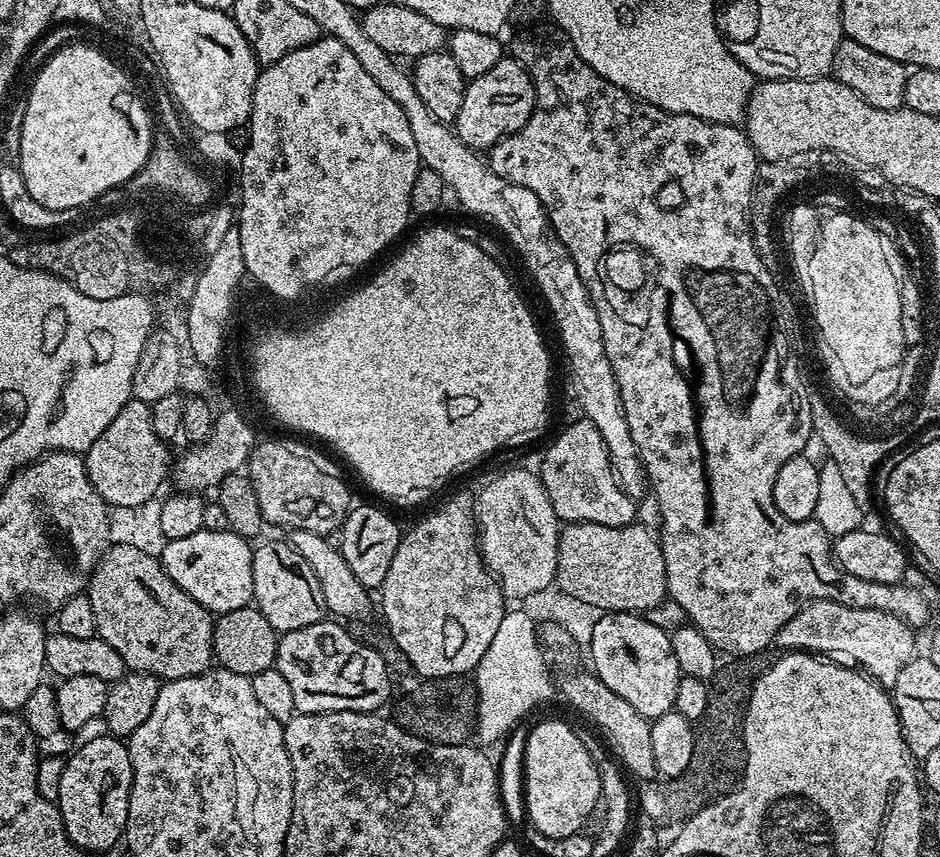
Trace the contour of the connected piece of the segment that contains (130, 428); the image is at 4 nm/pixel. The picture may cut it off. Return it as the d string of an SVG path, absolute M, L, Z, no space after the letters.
M133 398L118 410L118 418L114 418L83 453L86 474L105 504L112 508L139 506L153 499L164 479L169 479L174 456L168 453L168 448L154 430L152 406Z

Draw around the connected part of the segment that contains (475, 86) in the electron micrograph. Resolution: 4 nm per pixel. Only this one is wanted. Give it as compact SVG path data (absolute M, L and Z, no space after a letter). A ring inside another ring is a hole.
M505 58L488 73L482 74L482 78L467 81L462 110L458 110L458 118L454 121L454 131L458 139L466 142L466 146L491 150L502 138L522 130L536 109L536 86L528 69L521 66L515 58Z

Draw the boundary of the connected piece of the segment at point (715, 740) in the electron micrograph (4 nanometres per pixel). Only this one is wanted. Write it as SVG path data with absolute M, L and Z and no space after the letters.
M765 650L756 652L752 656L741 656L739 658L729 659L728 665L721 667L716 675L712 677L708 685L708 693L710 694L710 702L706 702L706 714L695 725L694 731L694 754L690 754L690 766L686 766L686 770L682 775L669 779L665 788L652 789L648 786L639 793L644 799L644 805L647 805L648 812L652 816L665 817L670 822L686 821L694 814L698 814L701 809L700 804L704 801L719 800L721 796L727 796L739 785L742 779L742 769L745 762L744 745L746 737L744 734L744 719L748 713L748 703L750 702L750 694L754 690L756 680L762 675L766 669L772 665L774 659L773 653Z

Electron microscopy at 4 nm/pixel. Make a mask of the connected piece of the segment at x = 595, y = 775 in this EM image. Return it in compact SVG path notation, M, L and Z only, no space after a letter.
M544 720L538 728L528 734L528 744L524 748L524 774L526 777L526 816L531 827L550 838L566 838L580 831L584 820L583 811L598 802L600 790L599 770L596 768L592 749L568 724L560 720Z

